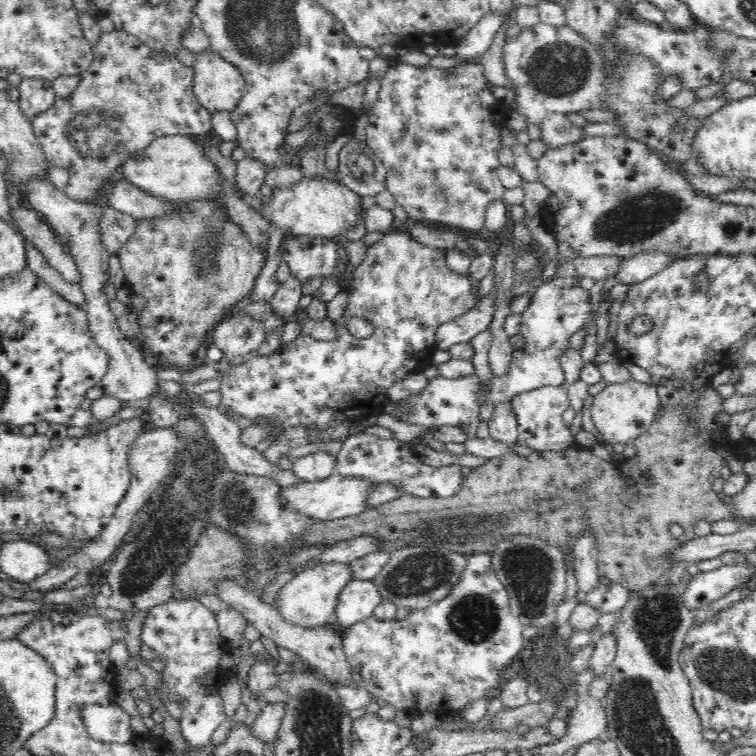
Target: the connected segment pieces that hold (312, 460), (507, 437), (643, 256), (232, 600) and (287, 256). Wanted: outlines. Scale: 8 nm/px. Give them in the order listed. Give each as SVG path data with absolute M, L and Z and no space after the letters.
M317 451L292 461L290 471L299 481L316 482L328 478L332 474L333 463L333 455Z
M512 398L494 403L494 410L487 420L489 434L502 442L514 442L519 435L519 422Z
M641 253L632 257L620 257L620 265L612 276L623 285L637 284L661 272L675 258L664 253Z
M234 579L220 581L216 586L216 594L219 595L227 606L240 612L247 622L250 622L260 632L262 637L274 641L278 647L282 646L282 648L288 648L297 653L305 661L305 665L322 671L331 682L336 682L339 686L354 684L351 679L352 672L350 672L352 666L343 651L342 637L324 633L322 627L305 629L304 627L289 625L282 620L280 613L276 612L274 604L264 603L256 592L246 591Z
M316 236L286 238L281 244L282 260L302 282L312 277L330 277L338 261L338 239Z

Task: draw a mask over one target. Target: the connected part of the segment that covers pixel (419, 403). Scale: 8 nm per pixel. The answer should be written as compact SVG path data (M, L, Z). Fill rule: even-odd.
M475 374L458 379L445 378L439 375L432 379L428 389L430 390L423 395L404 400L409 404L413 404L413 410L415 410L410 423L424 425L428 428L444 425L458 426L468 439L476 438L476 428L480 421L480 401L479 381Z

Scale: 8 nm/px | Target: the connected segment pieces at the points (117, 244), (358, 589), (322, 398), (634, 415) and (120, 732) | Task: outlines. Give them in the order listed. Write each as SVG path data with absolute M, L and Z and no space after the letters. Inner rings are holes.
M106 205L106 216L101 220L104 245L112 254L118 254L124 244L136 234L139 219Z
M351 578L337 594L334 622L351 627L357 622L372 617L374 608L382 601L372 581Z
M386 232L382 240L376 242L373 246L369 246L367 253L361 257L362 263L356 267L351 278L348 288L348 301L345 304L344 313L338 318L332 320L334 324L334 330L336 330L336 338L332 340L316 340L312 336L300 335L290 342L290 344L280 344L280 346L272 353L266 355L252 354L249 357L243 357L235 361L227 361L223 359L220 363L216 364L217 371L222 374L220 376L220 392L221 392L221 404L228 409L233 410L238 416L250 420L252 424L256 424L256 428L264 429L264 435L262 440L266 437L268 442L276 442L284 436L286 430L292 430L292 428L304 428L308 434L306 434L306 440L308 444L330 444L330 442L344 442L355 431L350 424L354 422L361 423L366 418L374 418L374 416L380 416L384 414L388 403L392 403L389 399L389 393L394 384L402 382L404 378L412 376L418 372L423 372L433 364L433 354L436 350L435 336L437 330L446 324L455 320L458 316L469 312L479 300L479 297L471 292L471 283L466 275L456 273L449 270L445 262L445 250L434 249L433 247L420 244L416 240L413 240L406 232ZM351 317L362 317L369 321L374 326L374 333L368 338L356 338L350 335L346 328L346 323Z
M630 378L625 382L609 383L605 388L593 397L591 418L603 436L603 440L609 443L626 443L644 432L645 428L652 424L660 409L660 399L657 389L652 384L644 384Z
M112 701L107 705L82 702L78 712L93 739L122 745L129 742L133 736L130 724L132 716L119 704Z

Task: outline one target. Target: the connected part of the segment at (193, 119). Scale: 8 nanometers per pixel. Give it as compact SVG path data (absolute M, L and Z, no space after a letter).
M114 29L111 32L101 31L98 43L93 46L93 59L88 66L87 70L80 74L78 82L76 82L76 88L72 91L72 94L66 96L66 98L56 99L56 102L52 105L52 108L48 108L44 112L37 114L34 118L30 119L32 130L38 137L40 144L42 144L46 158L51 166L56 168L64 168L68 170L69 181L67 187L64 190L65 193L74 200L88 202L105 202L105 196L109 194L109 188L112 183L115 183L119 179L122 179L121 168L125 166L127 160L132 154L141 153L155 138L162 136L168 136L172 134L188 134L197 135L209 133L213 126L211 123L212 113L206 110L195 95L193 87L195 70L193 67L188 67L178 61L174 57L164 57L161 54L164 52L156 52L148 48L142 42L139 42L132 34L124 30Z

